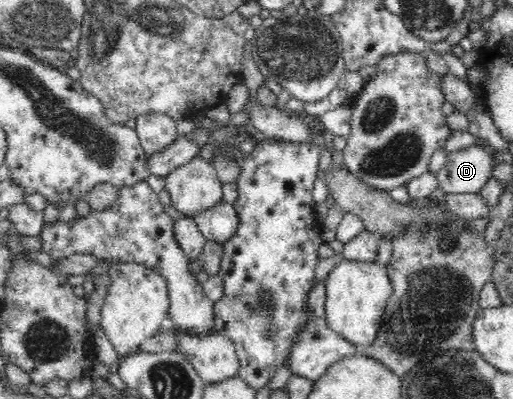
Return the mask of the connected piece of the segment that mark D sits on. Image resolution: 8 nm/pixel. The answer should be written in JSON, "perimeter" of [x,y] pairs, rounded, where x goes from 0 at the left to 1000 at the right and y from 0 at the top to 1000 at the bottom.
{"perimeter":[[[938,366],[883,378],[850,434],[854,469],[871,486],[932,486],[959,444],[961,414],[955,378]]]}

